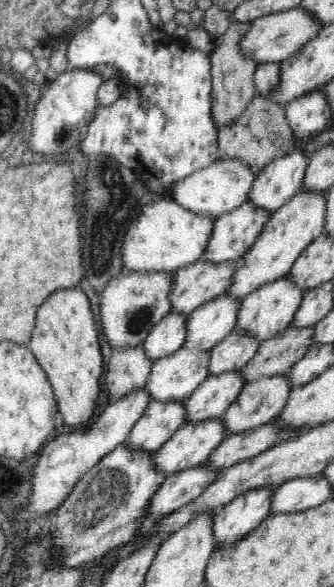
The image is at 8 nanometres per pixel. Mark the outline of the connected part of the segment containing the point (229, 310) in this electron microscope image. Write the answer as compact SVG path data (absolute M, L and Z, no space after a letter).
M216 297L186 315L184 321L184 350L211 350L228 334L236 330L236 312L241 300Z

